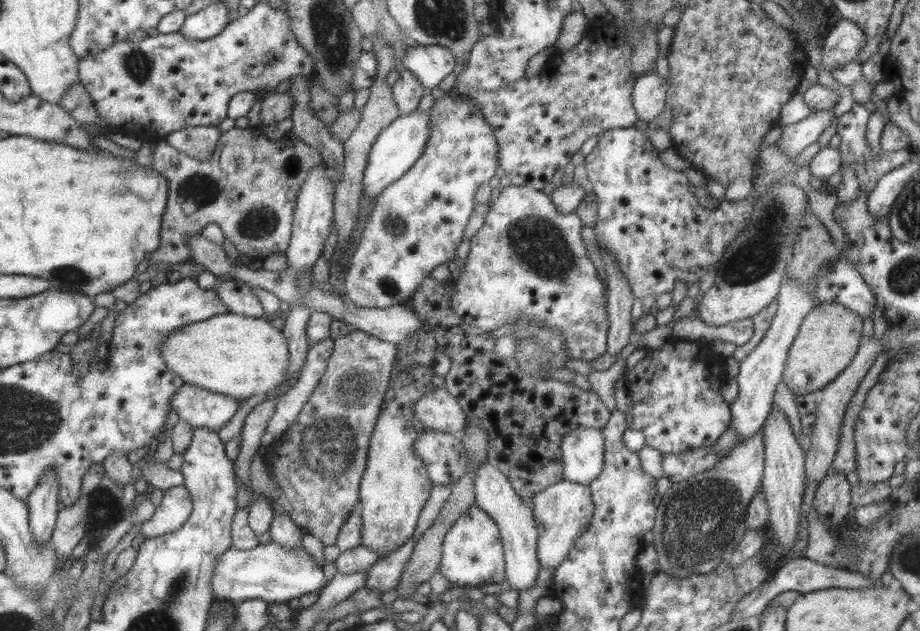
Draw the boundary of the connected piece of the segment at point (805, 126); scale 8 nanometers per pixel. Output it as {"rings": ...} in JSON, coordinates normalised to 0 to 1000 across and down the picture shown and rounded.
{"rings":[[[884,173],[877,187],[850,201],[850,217],[841,227],[842,233],[863,254],[874,235],[888,227],[892,209],[896,209],[898,200],[908,187],[903,173]]]}

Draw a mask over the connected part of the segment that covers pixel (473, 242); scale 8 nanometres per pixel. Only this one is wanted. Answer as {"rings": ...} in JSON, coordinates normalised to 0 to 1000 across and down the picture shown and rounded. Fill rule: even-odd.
{"rings":[[[553,292],[550,296],[546,296],[539,317],[537,317],[534,326],[530,326],[524,358],[509,379],[510,399],[503,429],[500,433],[496,448],[492,450],[495,453],[495,464],[490,469],[489,475],[491,493],[510,517],[516,517],[527,525],[535,525],[562,506],[568,506],[573,512],[579,510],[584,518],[599,518],[604,526],[604,532],[608,532],[614,555],[617,558],[617,567],[637,572],[645,572],[647,567],[651,567],[651,564],[658,559],[659,553],[661,512],[659,509],[659,487],[655,485],[655,466],[660,466],[660,461],[655,458],[655,452],[647,431],[647,423],[645,423],[642,414],[638,409],[638,398],[629,372],[632,357],[632,347],[624,336],[605,336],[598,311],[592,309],[591,304],[589,306],[588,301],[582,301],[575,295]]]}

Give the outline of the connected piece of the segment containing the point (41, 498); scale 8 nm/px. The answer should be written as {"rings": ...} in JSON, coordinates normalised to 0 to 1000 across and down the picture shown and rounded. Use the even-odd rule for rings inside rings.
{"rings":[[[53,740],[40,762],[40,770],[32,780],[32,786],[26,792],[34,856],[40,865],[49,865],[54,859],[61,816],[66,807],[64,791],[62,791],[62,765],[57,751],[57,742]]]}

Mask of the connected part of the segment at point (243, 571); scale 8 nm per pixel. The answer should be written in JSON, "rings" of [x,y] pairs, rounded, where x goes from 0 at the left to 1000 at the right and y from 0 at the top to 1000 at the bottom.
{"rings":[[[299,859],[279,862],[271,872],[250,867],[236,884],[229,914],[233,948],[252,956],[282,949],[289,956],[312,956],[347,932],[353,924],[349,897],[340,881],[327,868],[310,868]]]}

